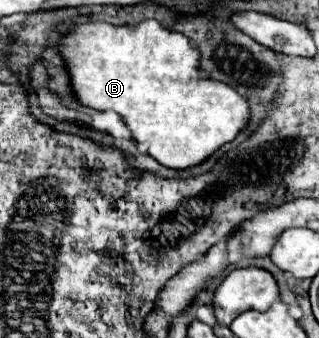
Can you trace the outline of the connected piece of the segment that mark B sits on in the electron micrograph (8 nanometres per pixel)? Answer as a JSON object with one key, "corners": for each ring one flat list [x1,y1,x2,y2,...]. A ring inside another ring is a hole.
{"corners":[[143,21,139,25,115,27,109,23,85,23,61,41,63,59,67,63,73,91,79,101,99,111,119,113,131,129,131,137,145,145,147,153,161,165,171,169,187,169,207,159,223,143,231,141,249,119,247,101,227,83,199,77,199,51,181,35,167,31,157,21]]}

